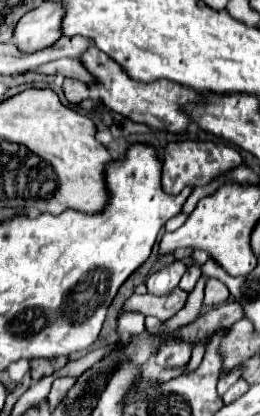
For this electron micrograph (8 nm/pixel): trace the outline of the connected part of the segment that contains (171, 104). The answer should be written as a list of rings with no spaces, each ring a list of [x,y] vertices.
[[[90,46],[86,50],[86,54],[82,54],[84,64],[90,72],[90,76],[94,76],[94,80],[98,80],[98,84],[90,84],[90,90],[100,92],[100,100],[104,102],[106,108],[110,108],[116,114],[122,114],[126,118],[130,118],[136,124],[146,124],[154,130],[166,130],[166,132],[184,132],[190,124],[188,116],[180,110],[186,102],[198,102],[200,94],[192,92],[188,88],[182,88],[180,84],[170,84],[170,80],[154,80],[150,84],[146,82],[138,82],[128,78],[122,68],[110,60],[104,52],[100,52],[96,46]]]

